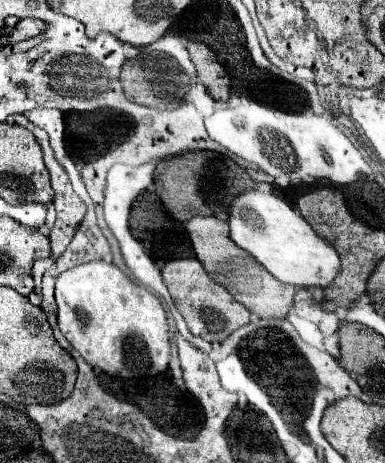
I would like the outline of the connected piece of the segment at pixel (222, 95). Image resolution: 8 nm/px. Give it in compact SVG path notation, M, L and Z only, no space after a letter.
M198 41L190 43L188 51L192 57L192 63L196 65L198 77L202 79L206 89L212 93L212 97L218 101L226 101L230 97L230 77L226 69L218 63L216 53L208 45Z

